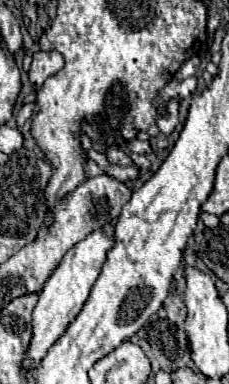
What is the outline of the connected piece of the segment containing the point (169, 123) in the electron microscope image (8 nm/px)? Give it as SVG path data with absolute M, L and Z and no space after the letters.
M169 101L169 103L167 103L167 117L159 117L159 119L157 119L157 127L159 127L159 131L161 131L163 135L169 135L169 133L175 131L175 127L177 127L177 123L179 123L178 115L179 103L177 103L177 101Z

